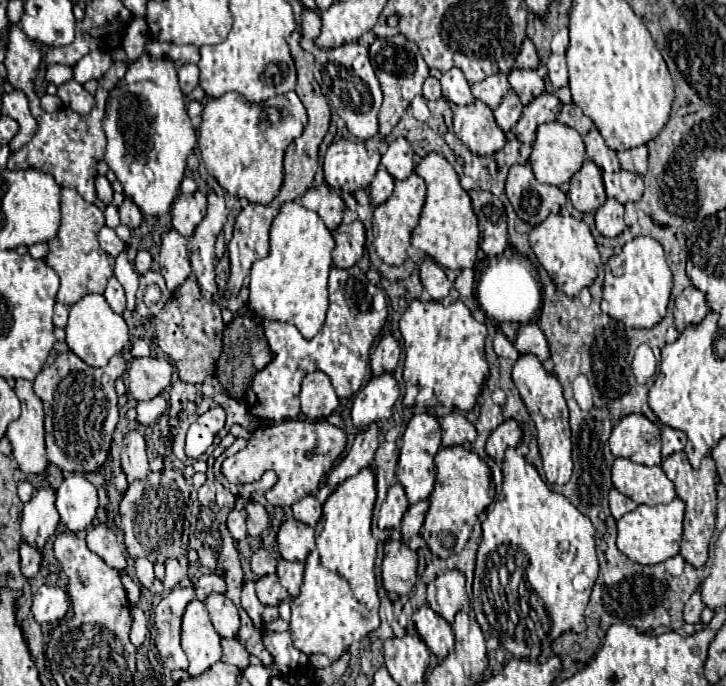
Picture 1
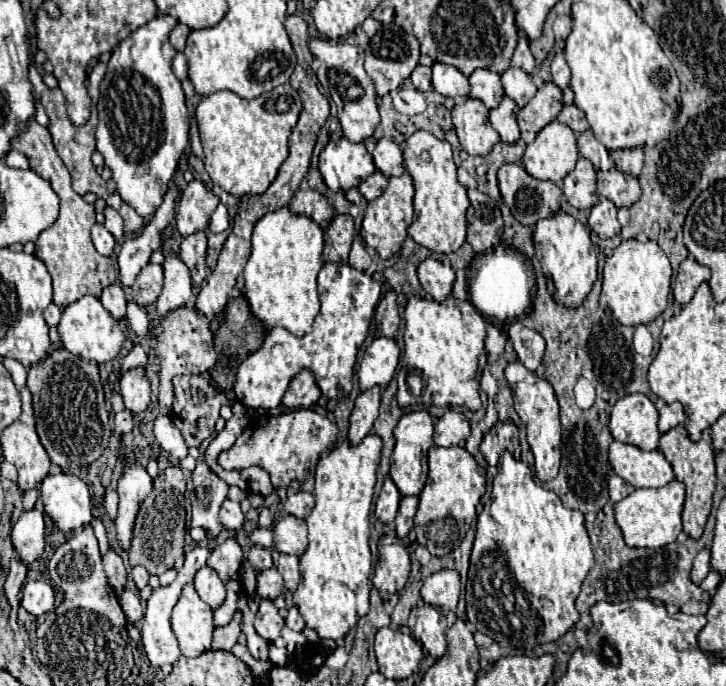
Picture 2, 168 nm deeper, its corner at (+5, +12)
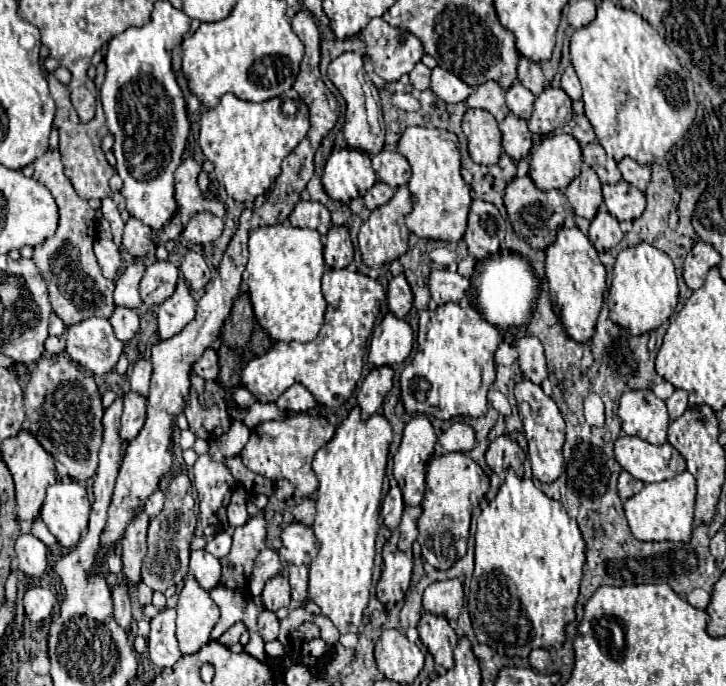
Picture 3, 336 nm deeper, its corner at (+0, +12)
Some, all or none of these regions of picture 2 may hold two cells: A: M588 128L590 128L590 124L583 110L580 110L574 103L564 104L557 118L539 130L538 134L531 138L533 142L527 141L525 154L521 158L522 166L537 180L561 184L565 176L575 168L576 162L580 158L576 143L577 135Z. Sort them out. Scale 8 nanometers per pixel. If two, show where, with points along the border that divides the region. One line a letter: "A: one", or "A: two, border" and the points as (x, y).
A: two, border (555, 119), (569, 126), (576, 135)

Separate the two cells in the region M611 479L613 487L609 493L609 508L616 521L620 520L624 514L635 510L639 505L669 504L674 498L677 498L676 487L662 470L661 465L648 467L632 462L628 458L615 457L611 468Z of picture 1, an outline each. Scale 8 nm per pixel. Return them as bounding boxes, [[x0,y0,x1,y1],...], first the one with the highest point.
[[611,457,677,505],[609,487,639,521]]

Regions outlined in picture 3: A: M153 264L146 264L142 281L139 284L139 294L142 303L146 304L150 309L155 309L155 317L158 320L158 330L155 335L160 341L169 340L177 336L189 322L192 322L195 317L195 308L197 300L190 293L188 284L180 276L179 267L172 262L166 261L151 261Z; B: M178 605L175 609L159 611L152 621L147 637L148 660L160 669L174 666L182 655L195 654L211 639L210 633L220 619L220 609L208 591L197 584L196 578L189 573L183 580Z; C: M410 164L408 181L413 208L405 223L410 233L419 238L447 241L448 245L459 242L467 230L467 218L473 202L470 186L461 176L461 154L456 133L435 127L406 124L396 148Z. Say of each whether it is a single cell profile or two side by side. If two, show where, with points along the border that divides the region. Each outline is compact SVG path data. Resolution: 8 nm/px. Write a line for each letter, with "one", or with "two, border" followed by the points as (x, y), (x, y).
A: two, border (180, 276), (175, 290), (154, 308)
B: two, border (175, 609), (175, 638), (179, 651), (182, 654)
C: one

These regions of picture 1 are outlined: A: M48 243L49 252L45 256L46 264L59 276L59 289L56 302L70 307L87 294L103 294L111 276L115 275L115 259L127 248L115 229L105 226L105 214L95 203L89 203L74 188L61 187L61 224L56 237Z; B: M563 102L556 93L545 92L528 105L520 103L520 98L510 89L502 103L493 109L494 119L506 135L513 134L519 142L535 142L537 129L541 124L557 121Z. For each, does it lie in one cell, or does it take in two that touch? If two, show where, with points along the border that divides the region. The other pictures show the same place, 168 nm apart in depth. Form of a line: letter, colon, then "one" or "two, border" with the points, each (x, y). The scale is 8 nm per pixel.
A: two, border (104, 226), (99, 230), (96, 239), (99, 245), (114, 259)
B: two, border (523, 105), (521, 113), (511, 130), (512, 133)

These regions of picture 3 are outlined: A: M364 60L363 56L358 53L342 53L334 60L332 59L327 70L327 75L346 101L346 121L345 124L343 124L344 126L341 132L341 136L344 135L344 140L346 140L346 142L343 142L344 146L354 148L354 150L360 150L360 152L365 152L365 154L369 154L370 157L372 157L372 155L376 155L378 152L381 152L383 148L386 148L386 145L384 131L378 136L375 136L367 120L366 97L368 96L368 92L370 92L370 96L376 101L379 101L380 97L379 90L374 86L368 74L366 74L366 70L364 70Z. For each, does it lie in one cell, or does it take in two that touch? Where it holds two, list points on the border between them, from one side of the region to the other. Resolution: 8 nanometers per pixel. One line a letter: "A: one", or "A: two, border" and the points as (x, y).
A: one

